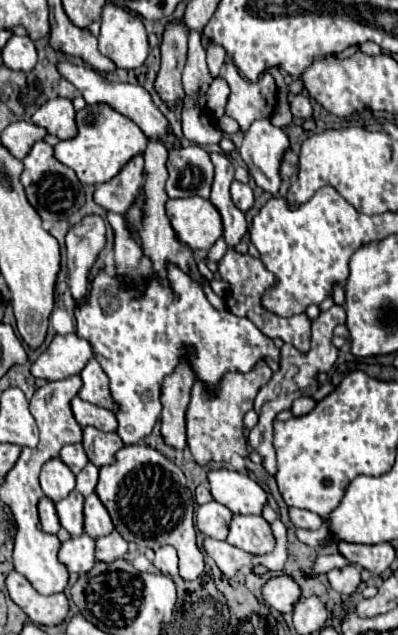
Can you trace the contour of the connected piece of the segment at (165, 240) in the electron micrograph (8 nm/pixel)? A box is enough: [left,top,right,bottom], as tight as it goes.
[140,141,202,285]

